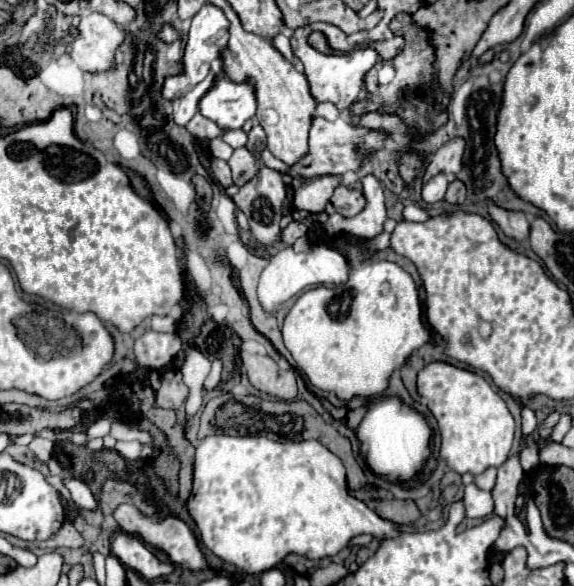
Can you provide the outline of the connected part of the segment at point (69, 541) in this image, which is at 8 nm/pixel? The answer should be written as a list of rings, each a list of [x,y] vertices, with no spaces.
[[[65,521],[61,531],[57,533],[55,541],[49,541],[49,543],[41,543],[41,545],[35,545],[35,543],[27,543],[27,549],[33,549],[33,547],[43,547],[43,549],[57,549],[57,547],[81,547],[85,543],[83,535],[77,531],[77,527],[71,523],[71,521]]]

